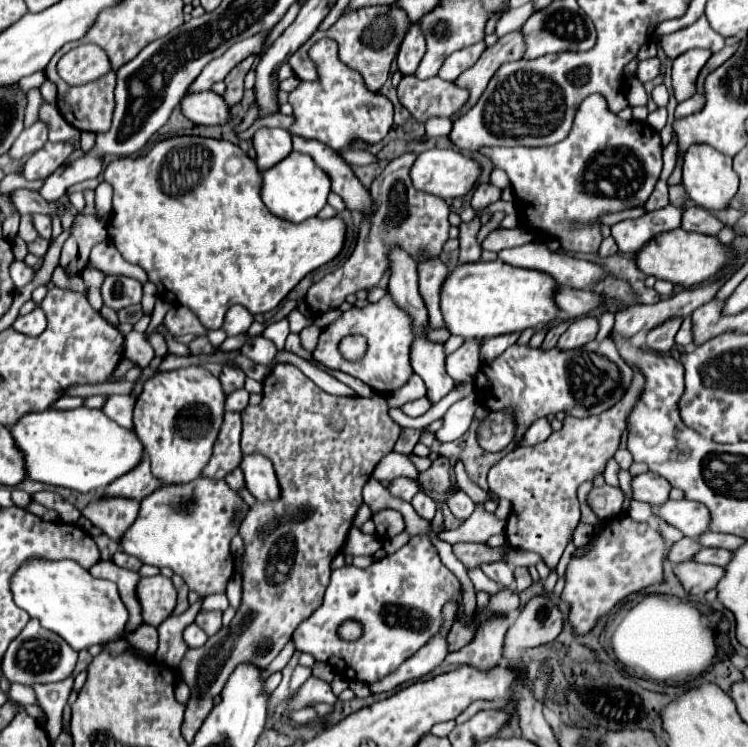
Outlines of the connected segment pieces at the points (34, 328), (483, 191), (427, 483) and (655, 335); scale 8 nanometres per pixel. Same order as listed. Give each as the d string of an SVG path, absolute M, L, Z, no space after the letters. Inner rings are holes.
M35 307L31 313L27 313L23 317L19 315L17 321L13 323L13 329L21 331L25 335L31 335L31 337L39 335L45 327L47 327L47 317L45 317L45 311L41 307Z
M477 185L471 197L471 207L473 209L483 209L489 203L495 203L501 199L501 189L497 189L495 185Z
M439 455L431 467L423 473L419 473L419 485L425 491L433 491L433 493L447 493L451 489L451 479L449 479L449 469L451 463L447 457Z
M671 319L663 325L659 325L657 329L647 333L647 347L655 353L667 353L671 351L671 347L675 345L675 335L681 327L683 319Z

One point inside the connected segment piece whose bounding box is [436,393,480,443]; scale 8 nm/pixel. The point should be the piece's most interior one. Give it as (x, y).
(456, 421)

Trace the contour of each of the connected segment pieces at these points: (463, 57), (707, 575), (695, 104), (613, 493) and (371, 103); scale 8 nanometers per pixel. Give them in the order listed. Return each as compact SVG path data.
M483 41L461 49L461 51L455 51L453 55L449 55L449 57L445 59L441 71L439 71L439 77L441 77L441 79L447 79L447 81L455 81L465 69L470 67L472 57L480 54L480 44L483 44Z
M687 561L681 563L675 569L675 573L689 595L705 595L709 589L717 587L717 581L721 581L725 569L715 565L701 565L697 561Z
M695 93L691 99L687 99L687 101L683 101L683 103L677 105L677 109L675 109L675 119L689 117L689 115L697 113L697 111L703 107L703 103L705 103L703 93Z
M603 485L603 487L593 487L587 501L601 519L613 519L623 511L625 495L619 487Z
M319 39L309 49L309 57L315 63L319 79L317 81L301 81L289 93L289 103L293 105L293 115L295 115L295 123L291 127L291 133L297 133L297 135L309 137L309 139L317 139L317 141L329 145L335 151L349 149L353 141L363 141L363 143L369 143L369 145L375 145L375 143L383 141L393 127L393 103L385 95L365 89L365 81L363 81L361 73L349 69L339 59L337 43L333 39Z

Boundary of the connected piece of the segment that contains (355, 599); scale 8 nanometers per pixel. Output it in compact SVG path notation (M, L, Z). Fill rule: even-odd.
M411 537L411 541L397 553L387 555L381 561L375 561L367 569L357 569L353 565L335 569L331 573L331 583L325 591L321 607L297 627L293 635L295 647L303 653L313 653L317 661L329 663L337 675L341 673L347 679L377 683L387 675L391 675L393 671L397 671L401 663L405 663L413 653L417 653L417 649L421 649L439 631L441 607L451 599L461 601L461 585L457 577L441 563L437 549L427 537ZM345 619L357 619L363 623L363 635L359 641L347 643L337 637L337 627Z

